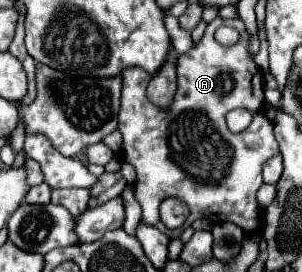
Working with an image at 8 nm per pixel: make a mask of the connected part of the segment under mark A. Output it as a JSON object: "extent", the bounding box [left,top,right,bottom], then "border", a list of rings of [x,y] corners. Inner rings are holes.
{"extent":[119,19,279,239],"border":[[[213,19],[207,25],[207,31],[203,39],[193,45],[193,49],[187,55],[181,55],[177,61],[177,91],[175,99],[169,107],[161,109],[157,105],[151,105],[151,101],[145,95],[145,89],[151,81],[151,75],[145,69],[129,67],[121,73],[123,77],[123,89],[121,89],[121,109],[119,109],[119,131],[123,135],[123,159],[131,163],[137,171],[135,181],[135,197],[143,207],[143,221],[147,225],[155,225],[159,231],[167,233],[169,239],[177,239],[185,227],[189,227],[195,219],[211,217],[217,223],[231,221],[239,225],[247,235],[255,233],[261,225],[261,207],[257,203],[257,189],[263,185],[261,179],[261,167],[271,153],[279,153],[277,139],[273,135],[273,123],[263,113],[263,75],[255,67],[255,61],[249,53],[249,35],[245,31],[245,25],[241,19]],[[229,25],[239,29],[241,41],[235,47],[223,47],[215,41],[213,33],[217,27]],[[245,107],[253,115],[253,125],[247,127],[243,133],[235,135],[225,125],[225,115],[231,109]],[[177,197],[189,207],[189,217],[183,227],[179,229],[167,229],[159,219],[159,205],[163,199]]]}

